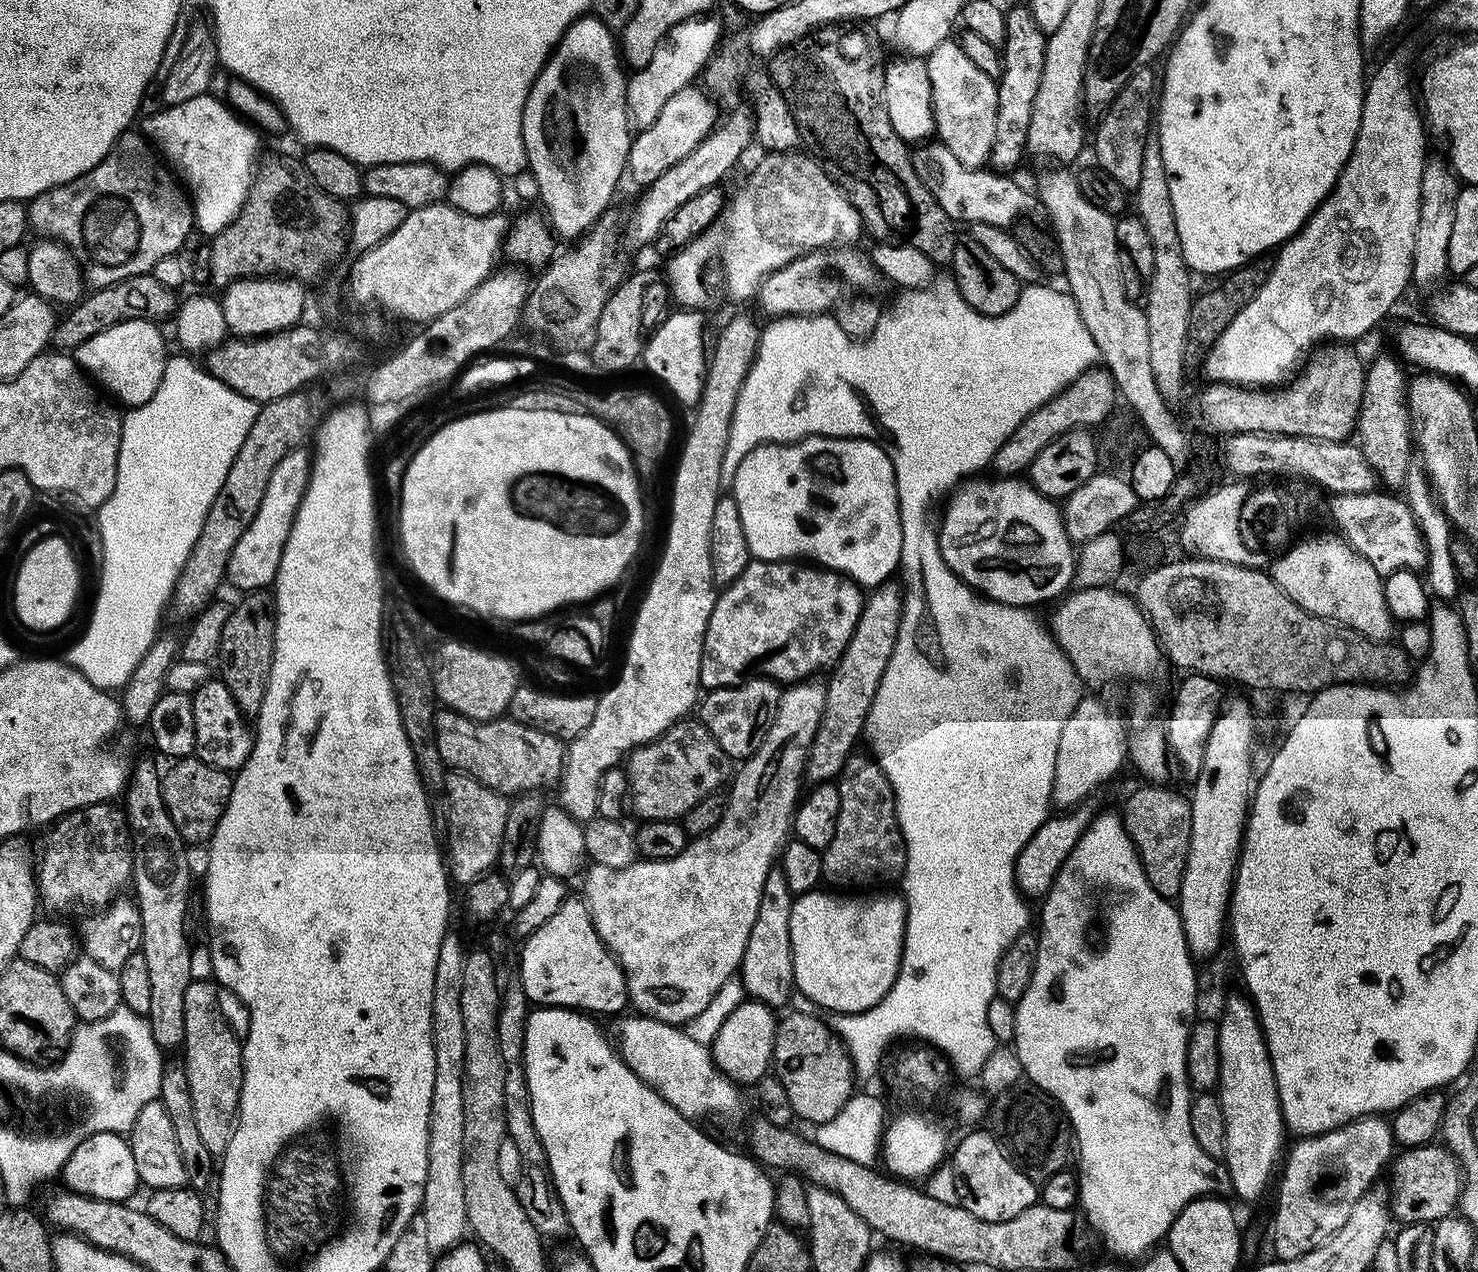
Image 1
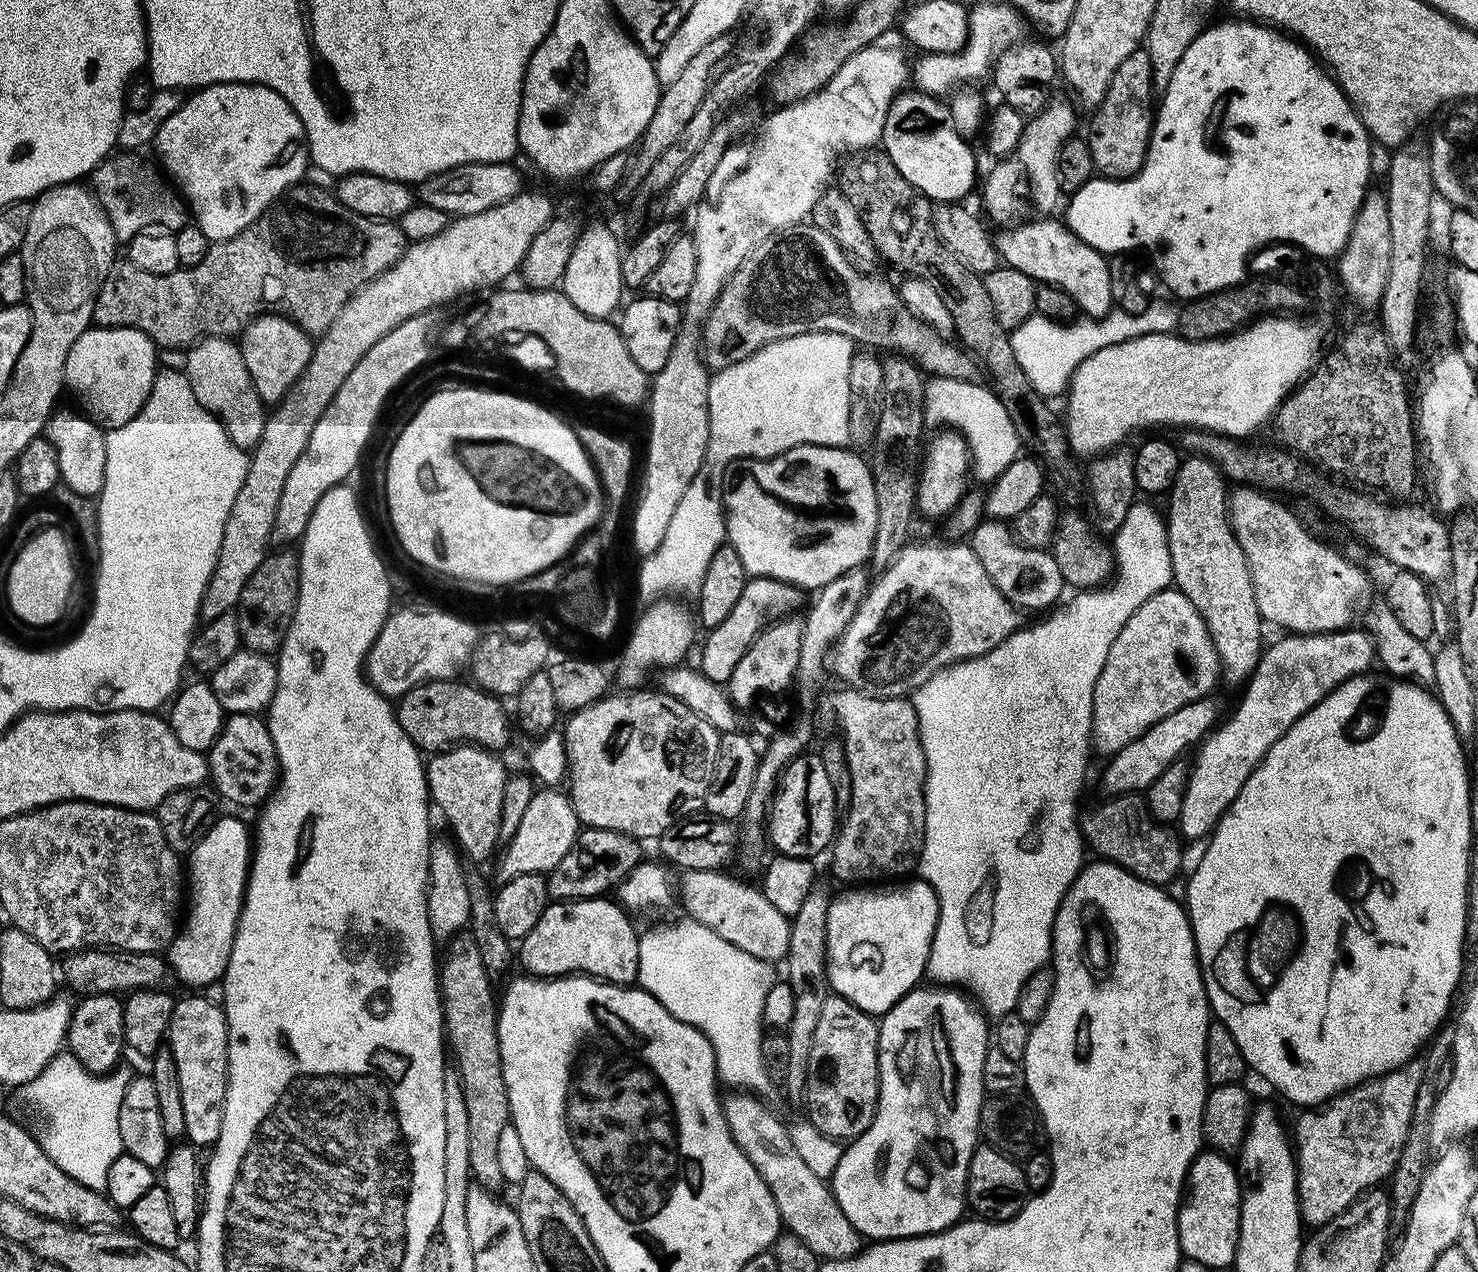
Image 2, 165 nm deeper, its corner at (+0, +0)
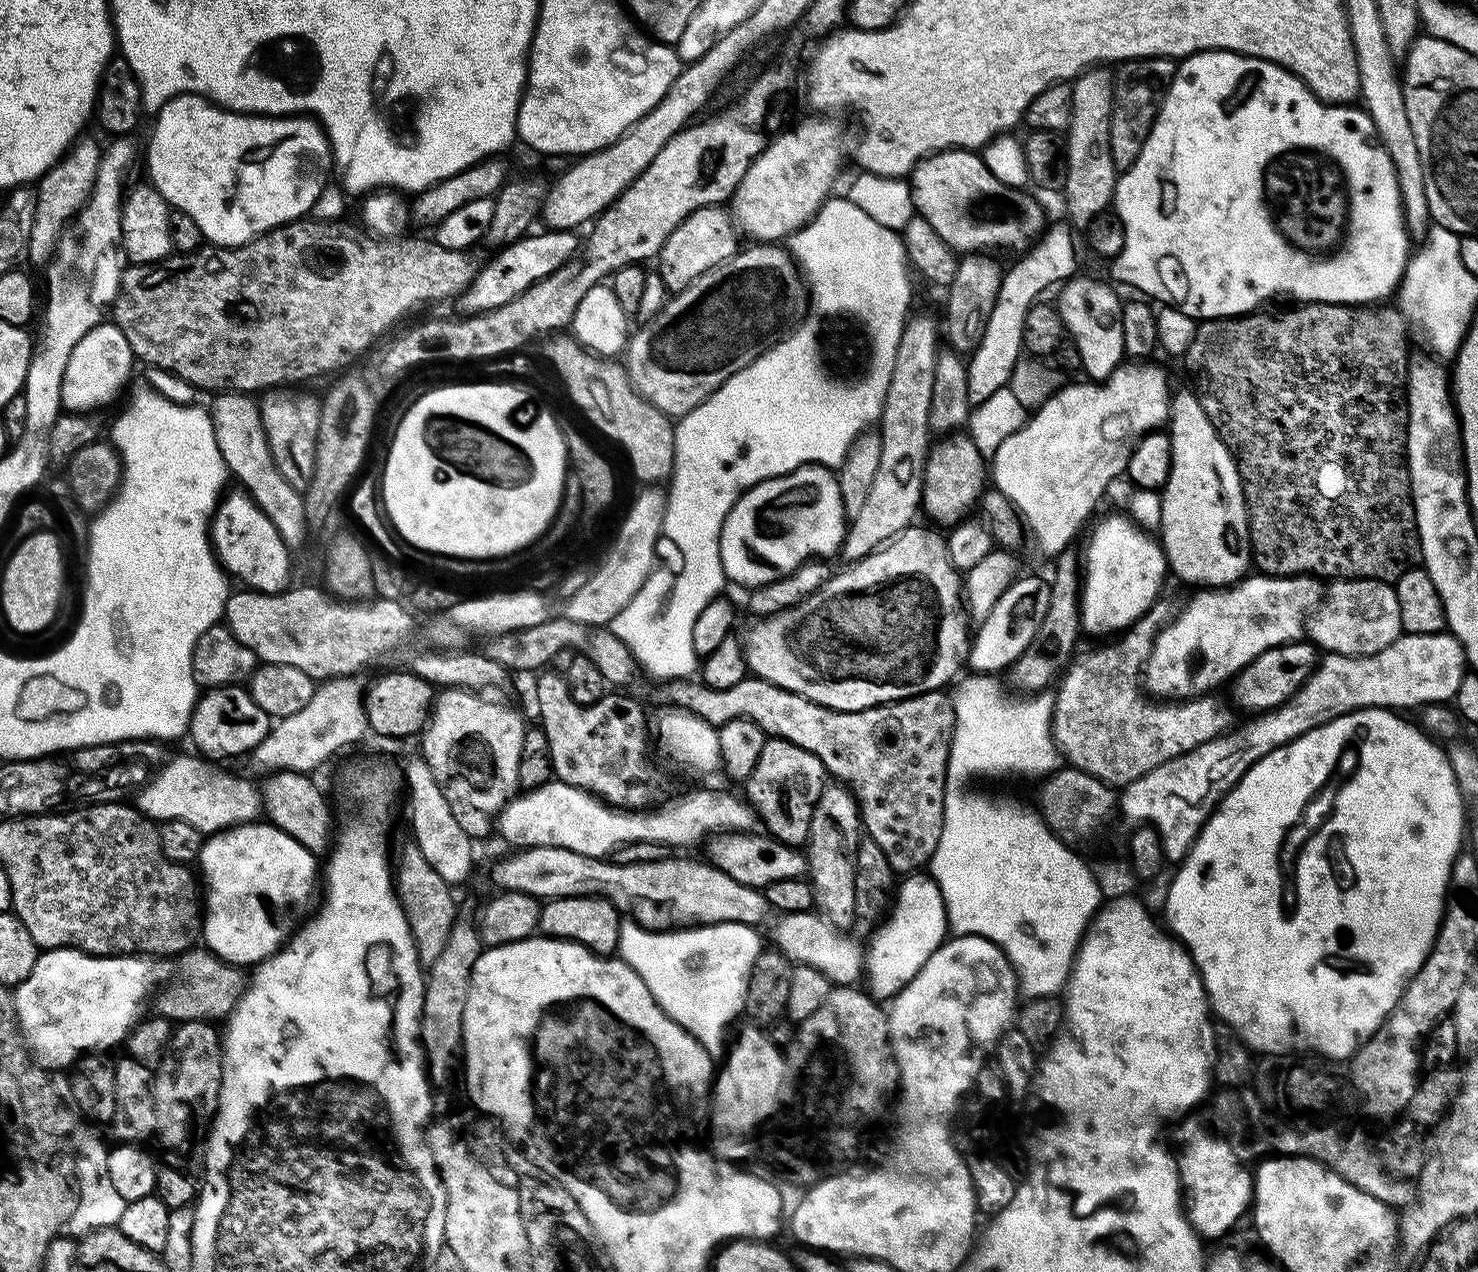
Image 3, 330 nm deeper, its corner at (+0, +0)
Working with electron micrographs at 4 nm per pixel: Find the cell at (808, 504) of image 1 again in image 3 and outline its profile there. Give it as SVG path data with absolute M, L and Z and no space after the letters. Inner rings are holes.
M803 464L784 476L775 476L747 488L726 514L720 531L720 561L725 577L731 583L733 580L741 584L744 590L751 590L793 572L807 560L832 558L835 552L837 555L843 549L850 527L849 521L844 521L844 507L846 501L840 493L840 481L833 469L823 464Z

